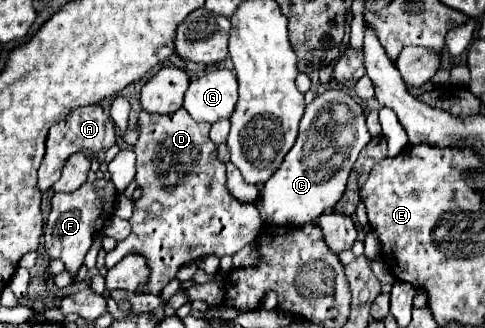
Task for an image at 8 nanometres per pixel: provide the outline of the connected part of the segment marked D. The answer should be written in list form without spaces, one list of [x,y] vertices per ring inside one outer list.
[[[184,108],[170,116],[150,116],[148,112],[140,112],[138,116],[140,136],[134,146],[136,152],[136,184],[140,186],[142,194],[134,202],[134,214],[130,218],[132,234],[118,242],[118,246],[108,252],[105,258],[105,267],[112,268],[126,254],[140,254],[146,258],[146,264],[150,268],[148,282],[138,288],[142,294],[154,294],[158,296],[162,288],[174,280],[176,272],[190,264],[192,260],[198,260],[202,256],[214,254],[218,258],[222,256],[234,256],[238,250],[254,242],[262,230],[262,220],[258,216],[258,210],[254,204],[240,204],[226,188],[226,166],[218,160],[216,144],[210,140],[210,124],[196,122]]]

